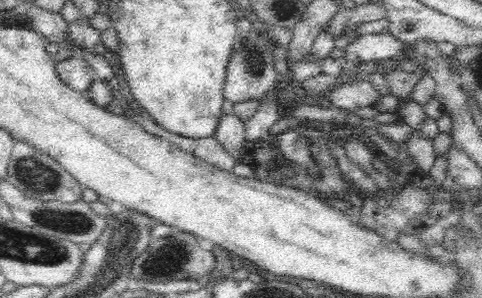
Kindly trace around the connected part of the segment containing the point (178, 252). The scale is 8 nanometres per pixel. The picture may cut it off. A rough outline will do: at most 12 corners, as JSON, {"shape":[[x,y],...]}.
{"shape":[[171,227],[133,261],[130,278],[198,280],[211,243]]}

